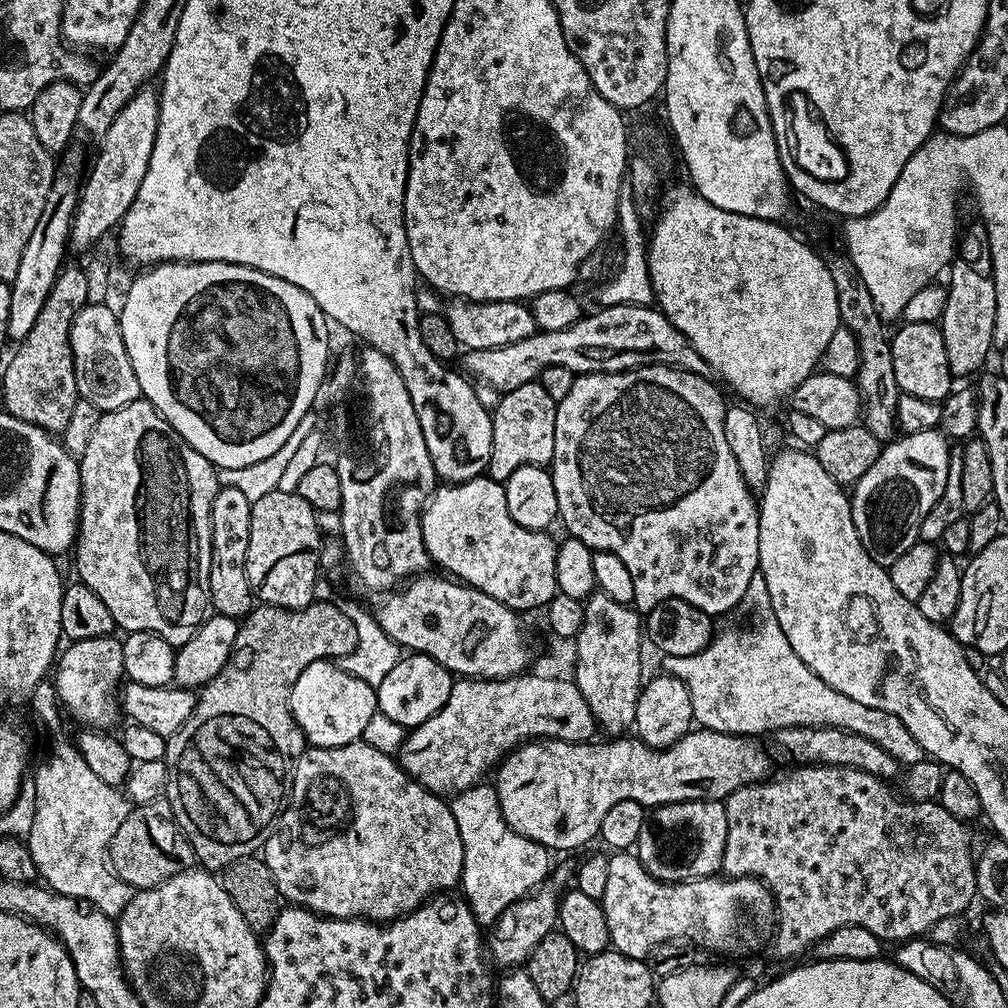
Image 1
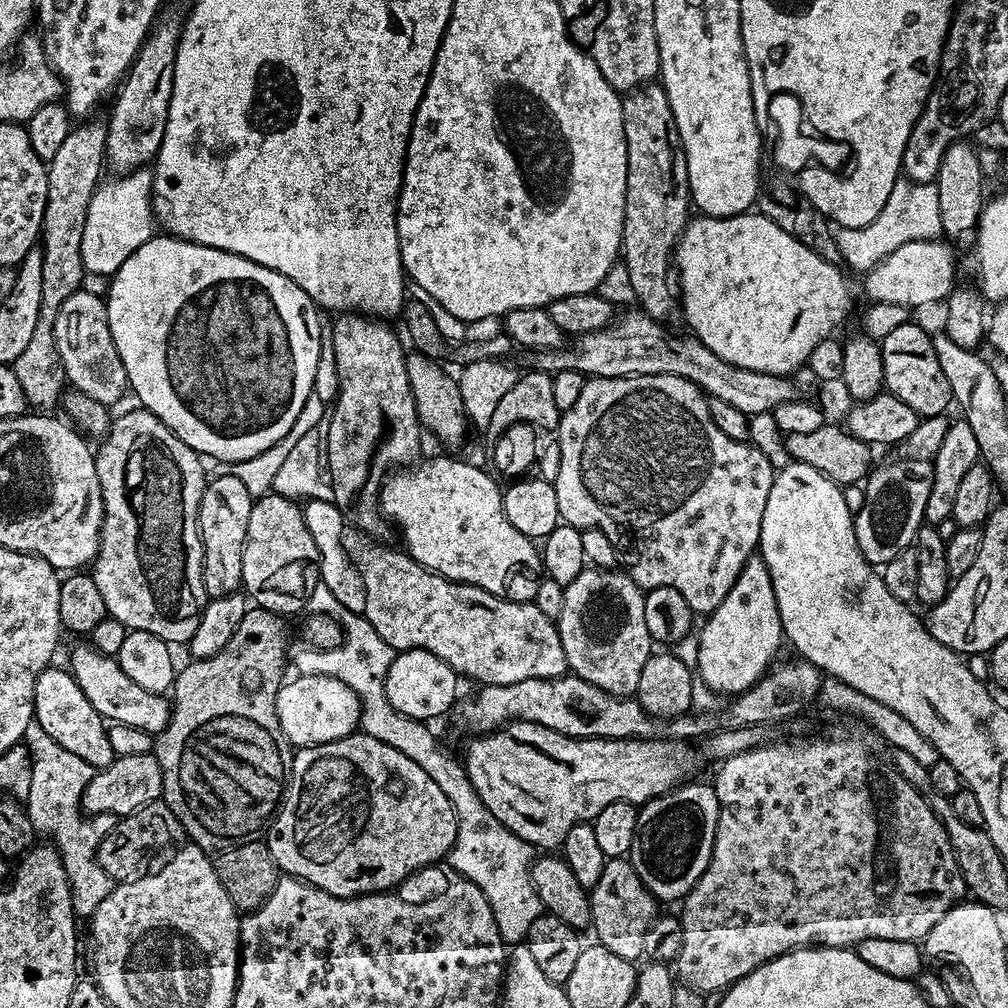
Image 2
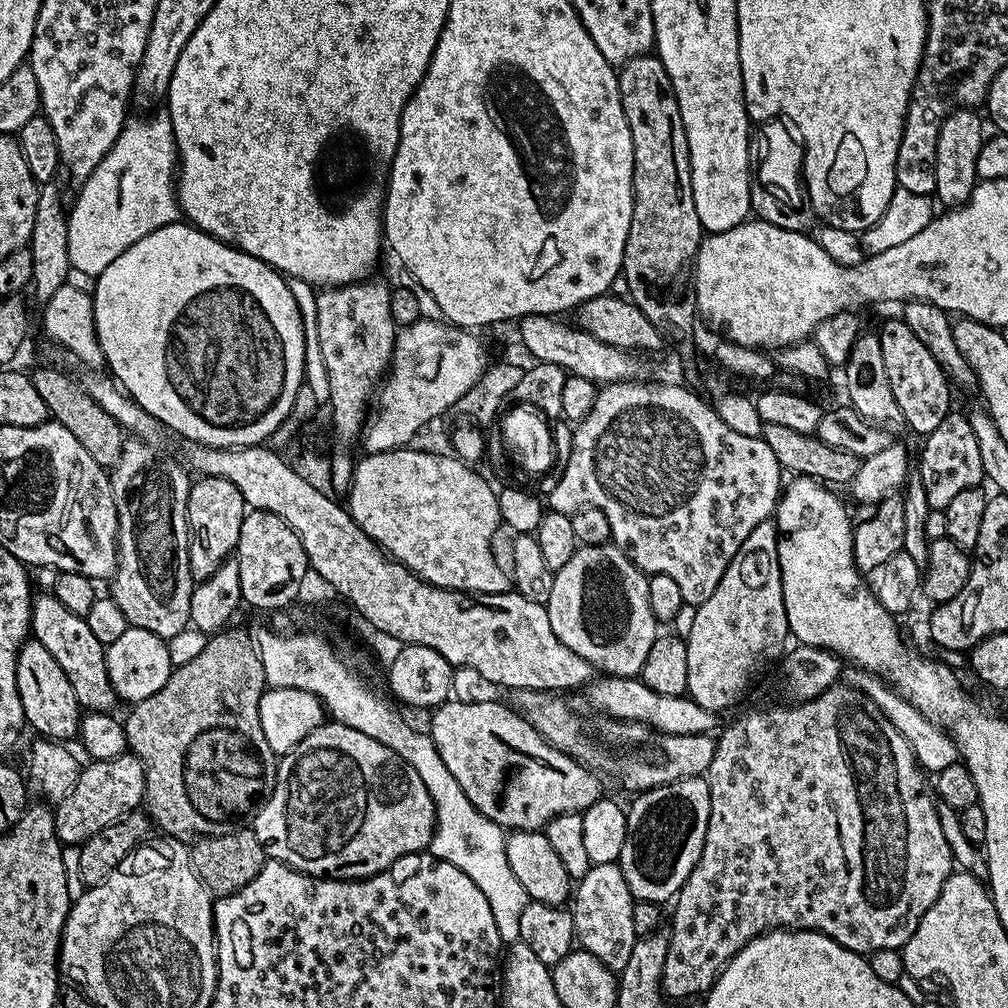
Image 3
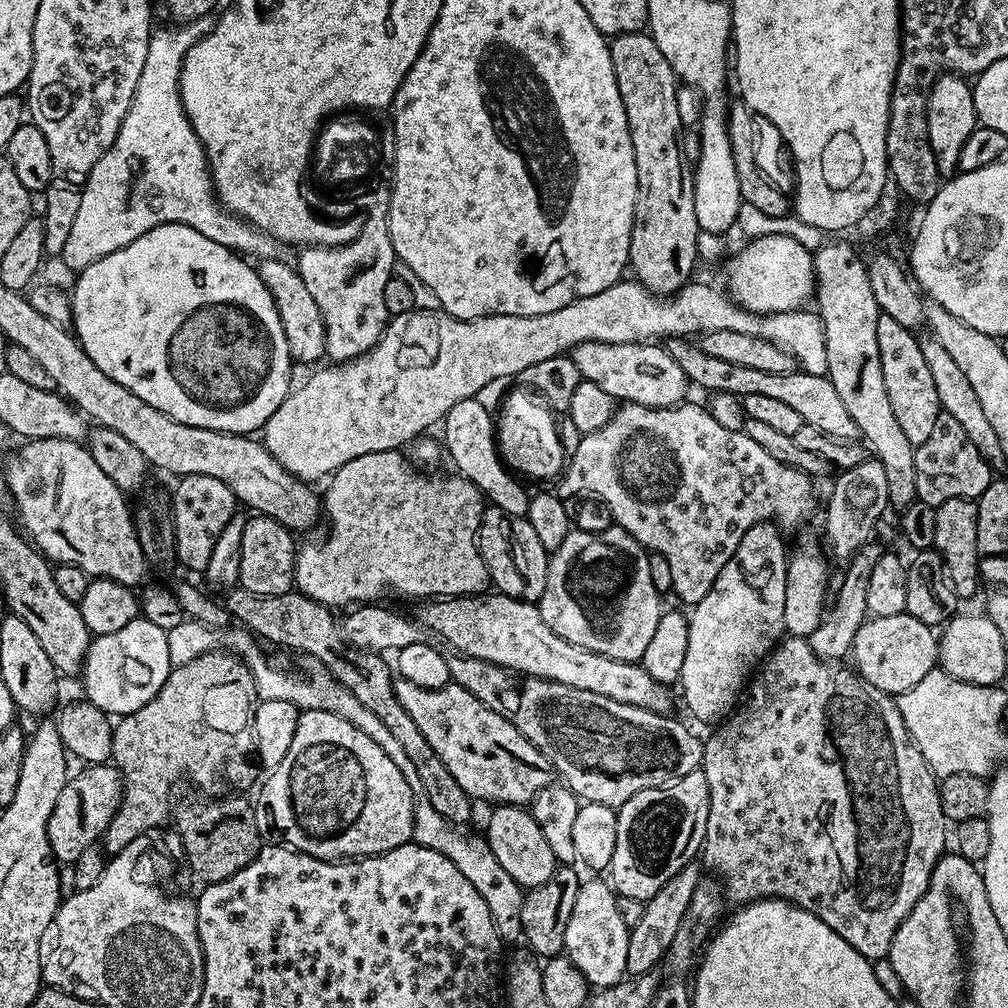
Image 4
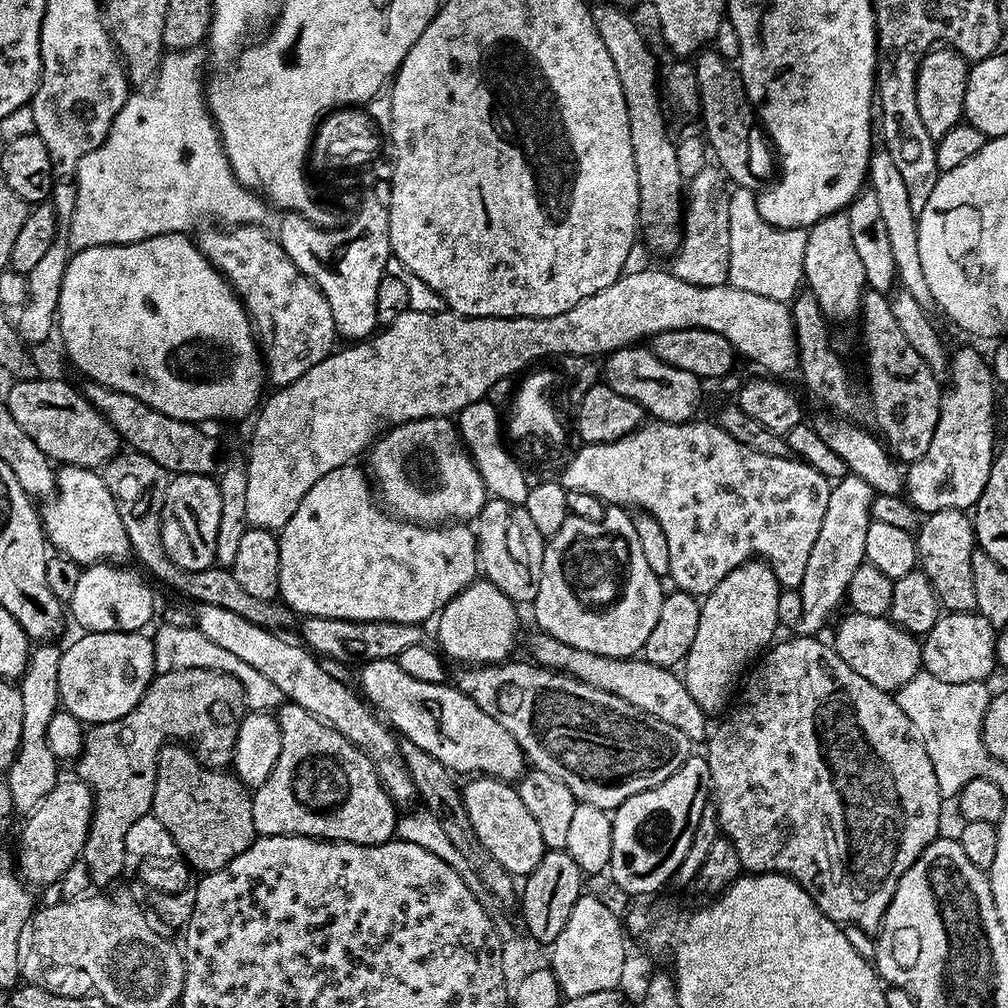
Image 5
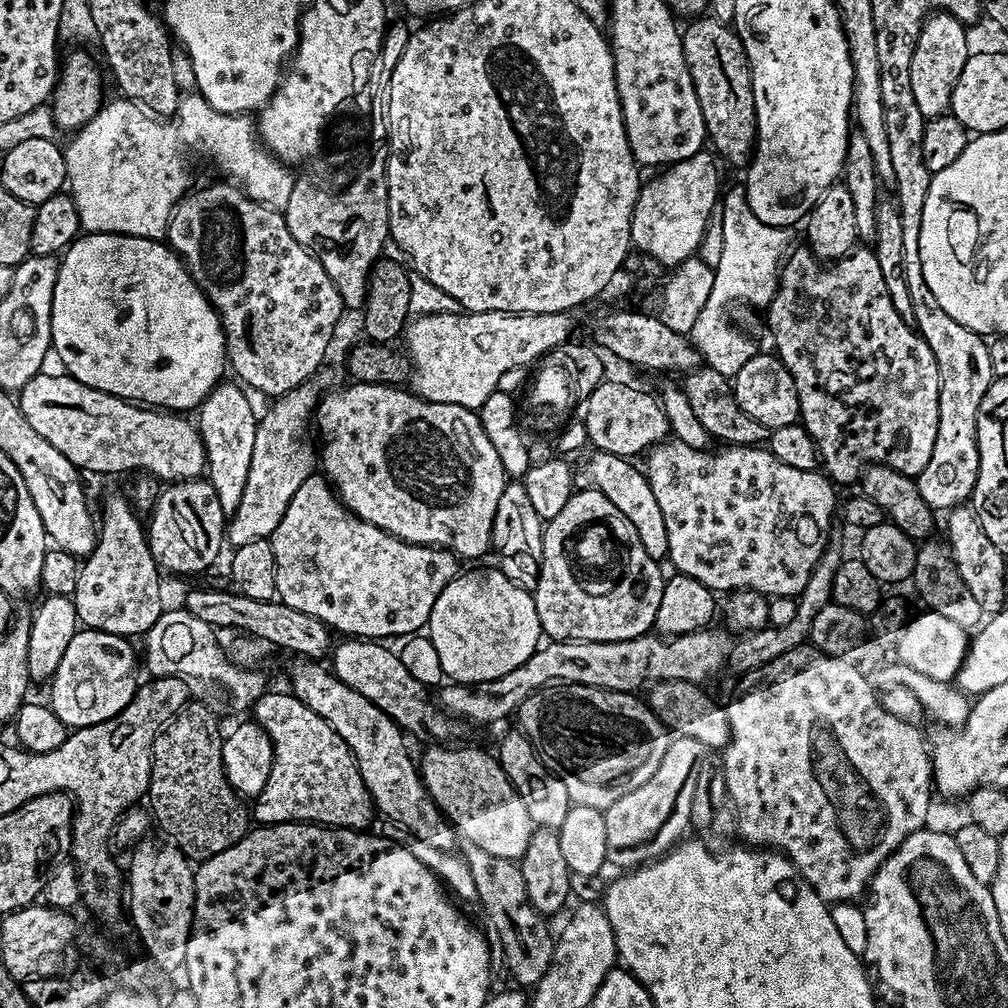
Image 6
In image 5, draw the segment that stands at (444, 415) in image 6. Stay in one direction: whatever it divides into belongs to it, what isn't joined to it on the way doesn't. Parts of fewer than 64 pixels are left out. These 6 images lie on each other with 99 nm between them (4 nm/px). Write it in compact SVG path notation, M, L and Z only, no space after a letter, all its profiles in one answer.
M447 416L391 425L372 441L367 456L366 468L374 481L379 503L405 522L429 526L472 522L483 510L486 489L482 474L478 474L477 461L460 437L459 427Z

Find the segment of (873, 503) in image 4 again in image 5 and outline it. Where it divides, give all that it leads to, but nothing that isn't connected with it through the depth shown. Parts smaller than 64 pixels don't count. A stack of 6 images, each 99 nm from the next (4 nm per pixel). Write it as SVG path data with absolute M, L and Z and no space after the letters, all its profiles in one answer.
M849 473L843 479L835 481L823 515L822 530L814 538L814 550L806 561L806 574L800 587L800 619L795 621L794 628L799 635L816 636L819 628L827 622L830 612L842 604L848 593L850 579L855 570L865 561L866 532L871 519L871 504L875 490L866 480Z

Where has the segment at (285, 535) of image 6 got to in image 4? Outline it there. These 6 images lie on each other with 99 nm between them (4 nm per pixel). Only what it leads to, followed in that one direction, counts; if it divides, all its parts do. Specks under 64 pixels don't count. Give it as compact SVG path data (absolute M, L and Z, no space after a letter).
M400 450L350 458L346 466L332 473L327 481L328 489L322 492L322 512L326 524L328 520L328 537L321 544L299 545L295 583L298 591L333 610L343 609L353 602L357 605L380 602L387 592L397 592L400 596L424 596L420 598L483 593L490 584L488 567L477 544L480 522L486 509L484 495L465 476L432 475L436 474L414 466L413 461Z

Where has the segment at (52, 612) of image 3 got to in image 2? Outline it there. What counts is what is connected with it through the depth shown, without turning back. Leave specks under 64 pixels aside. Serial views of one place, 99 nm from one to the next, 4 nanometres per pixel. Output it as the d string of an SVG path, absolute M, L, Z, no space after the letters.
M92 646L73 650L70 671L76 677L82 694L86 694L90 706L94 706L105 721L159 734L172 716L172 704L167 695L142 690L142 686L138 686L120 669L119 659L101 654Z

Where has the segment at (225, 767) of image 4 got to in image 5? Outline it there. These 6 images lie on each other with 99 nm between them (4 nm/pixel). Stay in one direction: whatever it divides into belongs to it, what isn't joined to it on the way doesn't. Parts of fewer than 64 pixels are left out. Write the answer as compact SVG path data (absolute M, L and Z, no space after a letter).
M187 668L186 670L174 670L173 672L161 672L148 685L148 689L142 694L142 698L138 702L138 706L134 706L134 710L130 710L130 714L126 714L122 718L118 718L114 722L106 722L105 724L93 724L87 729L86 735L83 737L83 751L80 753L79 759L75 761L75 775L79 779L87 782L92 788L92 821L90 822L90 830L88 837L84 843L84 851L82 858L86 862L86 866L90 870L90 878L93 885L112 884L124 872L124 863L130 860L130 855L126 848L126 832L130 826L142 818L143 815L151 813L152 799L154 798L154 786L156 785L156 763L160 761L160 750L165 744L176 742L187 742L194 749L196 757L200 759L201 764L209 766L224 766L232 759L232 749L236 747L236 735L240 729L240 721L242 719L242 705L244 704L244 688L238 682L238 678L234 678L225 672L216 672L213 668Z

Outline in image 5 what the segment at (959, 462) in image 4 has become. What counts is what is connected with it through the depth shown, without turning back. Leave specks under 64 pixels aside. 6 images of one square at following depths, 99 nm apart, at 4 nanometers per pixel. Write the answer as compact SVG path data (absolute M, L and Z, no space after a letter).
M960 348L957 352L955 349L950 356L946 384L940 397L940 413L938 426L934 426L934 438L930 438L926 454L907 465L904 476L903 491L906 499L921 514L955 508L975 509L978 498L982 498L982 490L986 490L986 478L990 478L990 466L998 451L996 424L992 421L992 411L998 408L998 391L989 361L985 357L983 360L972 348Z

